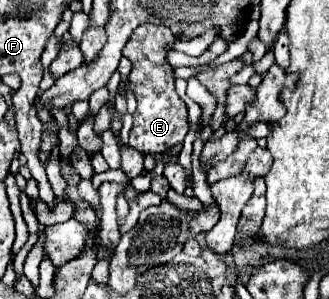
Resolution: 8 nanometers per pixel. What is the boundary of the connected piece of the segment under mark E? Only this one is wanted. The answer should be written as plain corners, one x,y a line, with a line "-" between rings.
143,24
135,28
131,40
123,48
123,56
131,60
133,70
129,74
129,88
137,98
137,112
133,114
133,128
129,134
129,146
137,152
163,154
175,144
181,144
187,136
187,106
175,92
175,72
167,62
169,46
179,38
167,28
157,24

